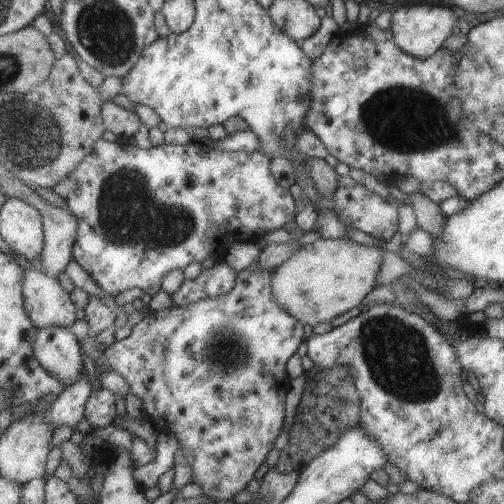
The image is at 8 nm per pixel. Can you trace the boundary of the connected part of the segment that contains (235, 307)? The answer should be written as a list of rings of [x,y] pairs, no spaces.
[[[254,261],[244,270],[237,272],[234,286],[228,294],[197,300],[183,307],[167,307],[164,310],[152,312],[151,315],[146,315],[132,327],[131,334],[126,339],[115,341],[105,350],[101,362],[96,363],[98,379],[99,370],[104,367],[117,370],[128,381],[130,391],[142,401],[146,419],[155,428],[176,436],[181,448],[184,448],[183,456],[194,472],[194,482],[202,488],[204,494],[216,501],[233,499],[236,493],[246,489],[248,482],[254,479],[254,473],[266,462],[267,454],[274,448],[274,442],[283,430],[284,405],[291,385],[291,379],[287,373],[287,362],[293,354],[299,353],[299,348],[304,346],[304,325],[288,311],[285,311],[285,308],[277,303],[273,295],[271,287],[273,272],[260,268],[258,261]]]

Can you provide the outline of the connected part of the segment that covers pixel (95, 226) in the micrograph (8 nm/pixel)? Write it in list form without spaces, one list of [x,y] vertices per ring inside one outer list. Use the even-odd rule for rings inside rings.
[[[126,137],[119,138],[113,143],[99,140],[96,142],[91,154],[79,164],[77,170],[54,188],[56,193],[67,200],[79,224],[73,259],[112,298],[116,298],[120,292],[130,290],[130,288],[142,288],[145,293],[153,296],[162,289],[162,277],[167,272],[174,269],[184,270],[191,262],[199,262],[201,264],[210,255],[215,254],[219,259],[223,258],[233,242],[256,242],[261,235],[283,228],[286,222],[297,214],[299,204],[292,197],[290,189],[285,189],[276,180],[275,174],[271,171],[271,160],[262,151],[254,151],[251,153],[244,151],[220,151],[212,147],[207,147],[200,142],[192,141],[181,145],[162,143],[158,146],[151,147],[149,150],[144,150],[138,147],[137,144],[133,144],[133,141],[132,138],[129,140]]]

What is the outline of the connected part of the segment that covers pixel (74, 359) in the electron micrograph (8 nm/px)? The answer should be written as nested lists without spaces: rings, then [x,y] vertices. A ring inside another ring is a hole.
[[[71,328],[40,329],[35,351],[44,368],[68,387],[85,375],[83,349]]]

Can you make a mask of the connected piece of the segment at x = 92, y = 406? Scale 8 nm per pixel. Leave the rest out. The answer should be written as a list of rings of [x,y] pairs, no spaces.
[[[103,387],[93,390],[88,397],[85,408],[85,419],[92,428],[106,428],[113,424],[116,417],[115,396],[113,392]]]

